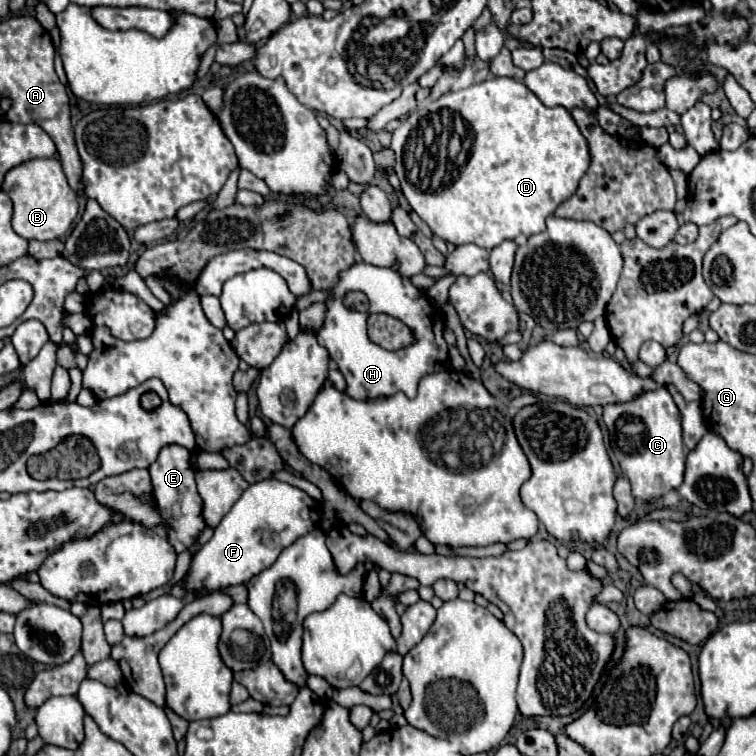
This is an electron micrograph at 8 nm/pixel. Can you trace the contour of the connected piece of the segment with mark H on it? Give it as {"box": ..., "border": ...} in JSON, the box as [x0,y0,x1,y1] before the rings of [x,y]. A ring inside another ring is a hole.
{"box":[316,261,448,399],"border":[[[364,261],[344,269],[336,285],[328,289],[326,315],[322,327],[316,331],[318,343],[328,351],[330,359],[342,371],[348,387],[346,393],[354,399],[376,399],[390,397],[398,391],[406,393],[410,399],[416,397],[416,387],[422,375],[436,371],[448,359],[448,343],[444,341],[444,321],[440,307],[432,305],[428,295],[416,289],[410,277],[402,277],[398,263],[392,267],[376,267]],[[348,291],[362,291],[370,299],[370,311],[384,311],[416,331],[416,345],[400,351],[386,351],[380,345],[372,343],[366,335],[366,313],[348,311],[342,305],[342,297]]]}

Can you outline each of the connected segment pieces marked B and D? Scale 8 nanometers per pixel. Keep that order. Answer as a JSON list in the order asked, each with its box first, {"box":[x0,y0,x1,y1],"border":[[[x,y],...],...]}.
[{"box":[2,159,78,241],"border":[[[32,159],[10,169],[4,177],[2,191],[14,203],[14,215],[12,215],[14,231],[28,241],[32,239],[52,241],[64,237],[78,215],[76,193],[68,185],[58,159]]]},{"box":[390,77,590,251],"border":[[[492,77],[492,79],[486,79],[486,81],[476,83],[476,85],[470,85],[470,87],[460,89],[460,91],[448,91],[436,101],[424,101],[420,105],[420,109],[416,111],[416,115],[408,117],[392,133],[390,149],[396,155],[396,169],[394,171],[396,171],[398,179],[400,179],[402,193],[404,193],[406,201],[410,203],[410,207],[420,215],[420,219],[428,223],[432,233],[438,235],[440,239],[444,239],[446,243],[452,243],[452,245],[474,243],[474,245],[480,245],[480,247],[484,247],[488,251],[498,247],[506,239],[516,239],[520,233],[534,235],[534,233],[544,231],[546,229],[544,219],[548,215],[552,215],[554,209],[560,203],[564,203],[568,197],[574,195],[574,191],[578,189],[580,177],[586,173],[586,169],[590,165],[588,143],[586,143],[584,135],[580,133],[578,125],[574,123],[574,119],[570,117],[570,113],[564,107],[546,107],[524,83],[520,83],[516,79],[510,79],[510,77]]]}]

